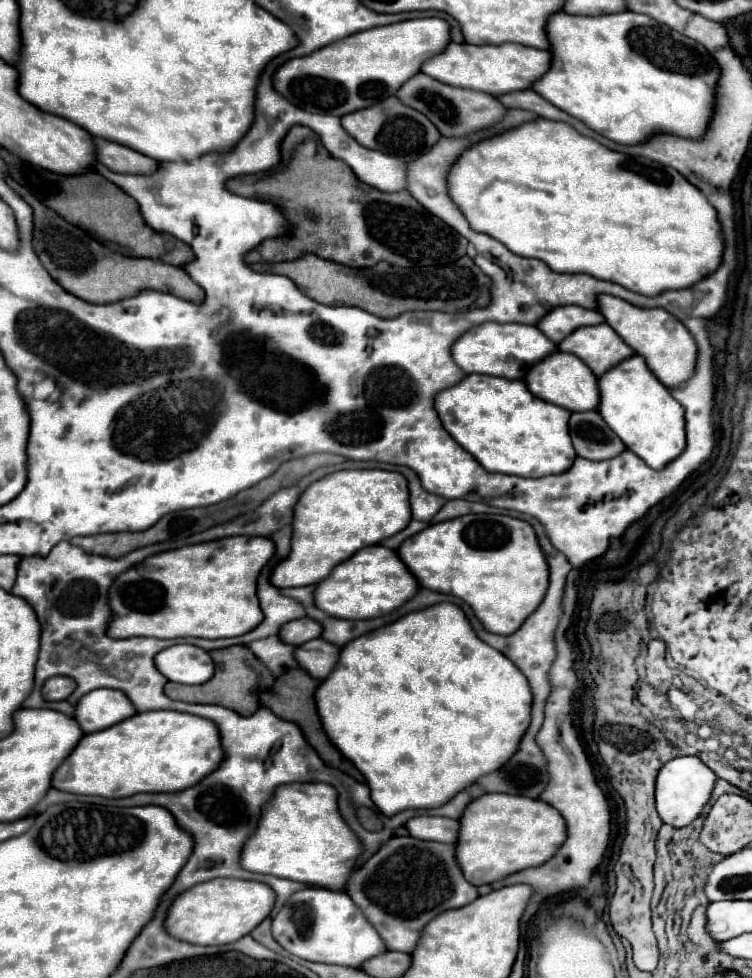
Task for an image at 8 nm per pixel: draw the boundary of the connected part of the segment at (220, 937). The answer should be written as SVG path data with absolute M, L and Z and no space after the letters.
M212 879L178 895L168 911L166 931L192 945L226 945L250 935L274 909L276 893L258 881Z

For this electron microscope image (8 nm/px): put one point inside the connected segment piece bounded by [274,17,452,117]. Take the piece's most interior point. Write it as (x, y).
(358, 72)

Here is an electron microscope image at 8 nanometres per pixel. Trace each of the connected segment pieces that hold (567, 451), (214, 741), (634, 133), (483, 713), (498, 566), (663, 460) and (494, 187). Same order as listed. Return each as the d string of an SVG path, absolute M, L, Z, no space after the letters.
M468 375L462 383L444 389L434 399L438 417L444 429L470 453L486 471L504 473L504 475L519 475L520 477L548 477L566 473L574 459L576 451L572 447L568 419L570 413L562 407L554 407L532 395L524 381L510 381L488 375Z
M146 711L104 731L84 735L52 783L60 791L108 799L136 793L174 793L198 785L222 761L224 747L214 721L180 711Z
M560 11L550 17L546 31L552 45L552 71L536 83L534 91L558 109L622 145L640 145L662 133L698 141L706 133L714 117L720 67L698 41L632 11L598 17L578 17Z
M438 603L424 611L414 611L406 617L398 619L396 623L390 623L378 631L366 633L366 635L350 641L340 651L340 667L336 667L336 675L332 675L332 679L324 679L322 685L318 687L316 705L318 705L318 713L320 713L326 735L366 777L370 791L372 791L372 801L388 817L396 815L404 809L440 807L440 805L448 803L456 793L470 787L480 777L504 767L508 763L508 759L512 759L512 755L518 751L520 739L524 737L526 729L530 727L530 719L532 719L532 691L530 691L528 679L508 657L504 657L500 651L496 651L494 647L490 647L488 643L482 641L476 635L476 631L472 629L464 611L452 603Z
M464 515L456 517L444 523L434 523L420 531L418 535L406 539L400 545L400 557L404 563L408 563L408 569L416 579L420 579L420 585L438 593L450 593L466 601L478 619L484 623L484 627L498 635L512 635L516 633L524 619L536 611L536 607L542 603L546 591L548 591L548 561L544 557L544 551L538 543L538 537L530 523L508 517L508 515Z
M640 355L626 359L620 367L612 369L600 383L600 405L602 419L622 439L626 449L636 453L648 467L660 471L686 449L686 421L684 407L672 397L670 389L664 387L648 369Z
M536 119L494 139L480 141L456 161L448 187L472 229L492 235L512 253L540 259L556 273L586 273L620 283L646 297L696 285L720 267L724 255L718 211L698 187L692 187L678 171L654 169L648 159L610 151L566 123Z

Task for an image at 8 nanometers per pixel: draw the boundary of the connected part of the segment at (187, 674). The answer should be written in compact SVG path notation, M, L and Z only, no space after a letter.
M188 643L172 645L160 651L154 661L158 671L174 683L200 685L214 675L214 661L208 651Z

